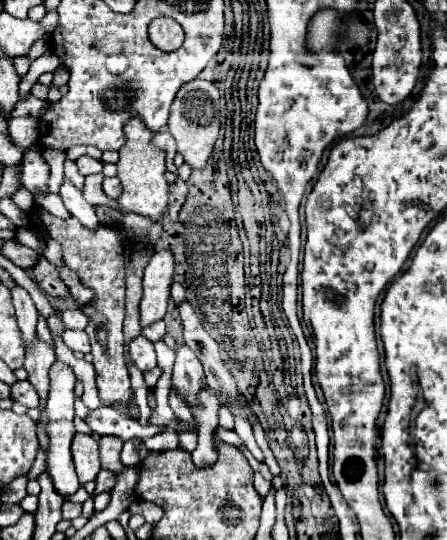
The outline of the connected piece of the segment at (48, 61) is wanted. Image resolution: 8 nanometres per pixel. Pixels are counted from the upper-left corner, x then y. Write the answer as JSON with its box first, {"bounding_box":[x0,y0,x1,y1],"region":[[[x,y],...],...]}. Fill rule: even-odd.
{"bounding_box":[19,52,59,96],"region":[[[45,52],[43,56],[35,58],[35,60],[31,62],[31,68],[29,68],[27,76],[25,76],[25,78],[21,80],[21,84],[19,84],[19,94],[21,94],[21,96],[27,96],[29,90],[31,90],[31,86],[37,82],[39,74],[43,74],[43,72],[55,72],[57,68],[59,68],[59,60],[57,60],[55,54],[51,54],[51,52]]]}

